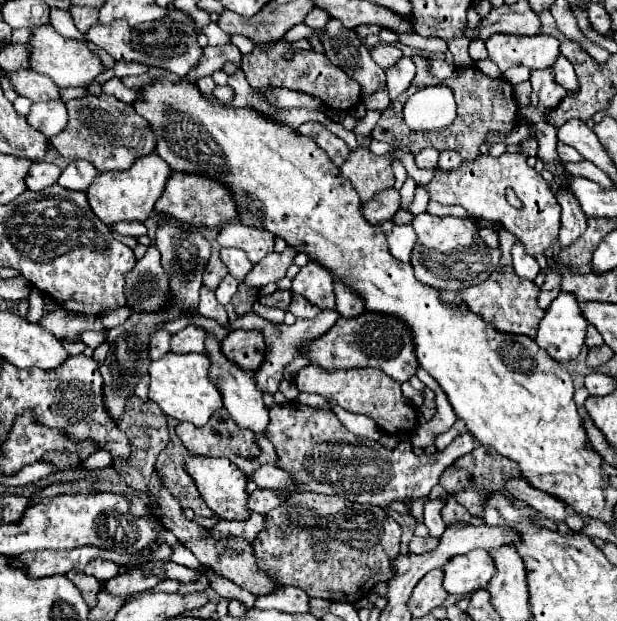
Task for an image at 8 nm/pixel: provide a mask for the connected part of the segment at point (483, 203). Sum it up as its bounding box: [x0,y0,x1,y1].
[425,154,561,256]

